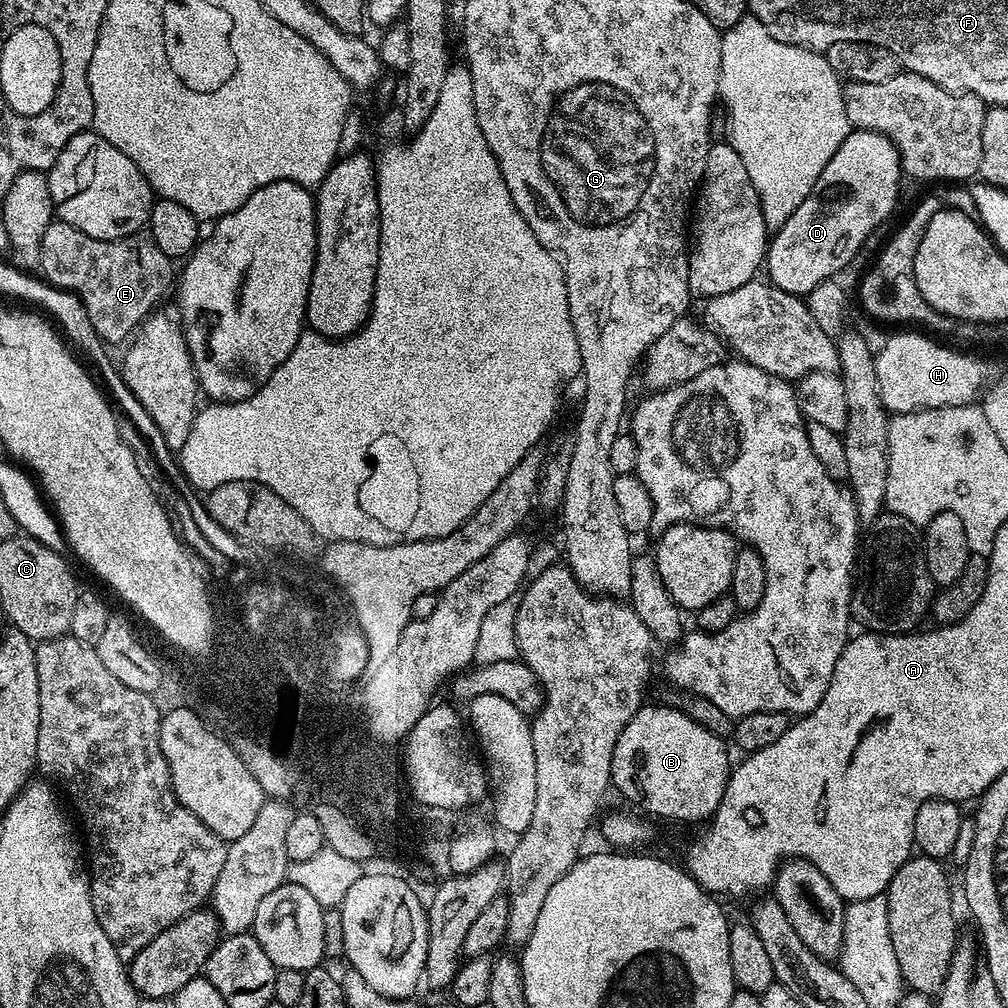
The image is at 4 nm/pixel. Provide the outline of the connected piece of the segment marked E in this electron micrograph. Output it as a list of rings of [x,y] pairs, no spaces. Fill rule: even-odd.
[[[53,219],[42,235],[38,268],[41,273],[44,271],[43,279],[53,287],[72,292],[80,298],[81,302],[85,304],[86,312],[89,314],[90,322],[94,324],[97,334],[106,345],[113,346],[113,344],[120,343],[123,345],[148,319],[153,309],[159,305],[156,303],[163,298],[164,291],[171,284],[173,287],[172,264],[174,264],[173,257],[162,254],[162,250],[158,250],[151,235],[137,234],[117,240],[90,238],[90,234],[82,234],[82,230],[61,220]]]

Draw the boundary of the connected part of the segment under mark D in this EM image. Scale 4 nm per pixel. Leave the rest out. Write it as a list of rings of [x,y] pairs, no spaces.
[[[863,130],[849,131],[848,137],[834,150],[834,158],[826,162],[818,182],[814,182],[814,190],[786,218],[784,225],[775,229],[766,253],[767,279],[777,292],[789,292],[792,296],[807,297],[814,286],[823,280],[839,277],[839,272],[855,258],[860,247],[868,240],[868,235],[891,214],[900,200],[900,150],[881,132],[865,132]]]

